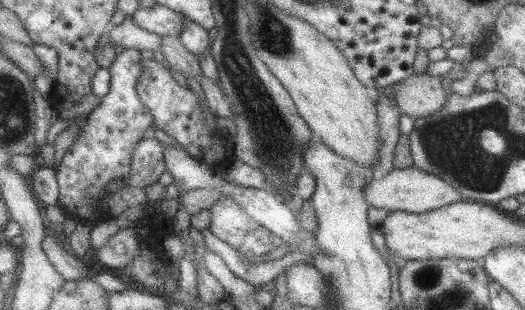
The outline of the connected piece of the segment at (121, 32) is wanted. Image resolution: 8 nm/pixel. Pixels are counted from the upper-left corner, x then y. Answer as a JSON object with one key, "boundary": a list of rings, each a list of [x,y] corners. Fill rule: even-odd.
{"boundary":[[[126,17],[119,25],[110,26],[107,34],[111,45],[124,49],[150,49],[151,52],[160,50],[161,36],[139,27],[131,17]]]}

